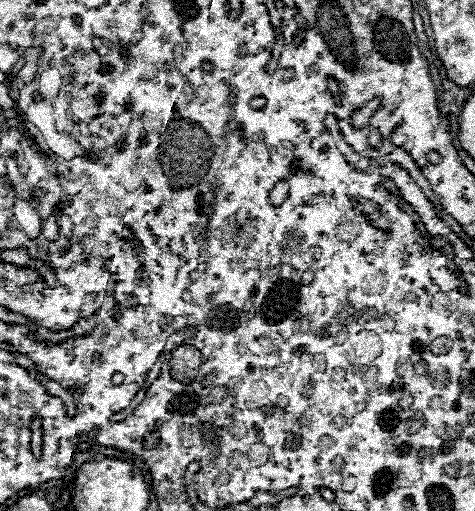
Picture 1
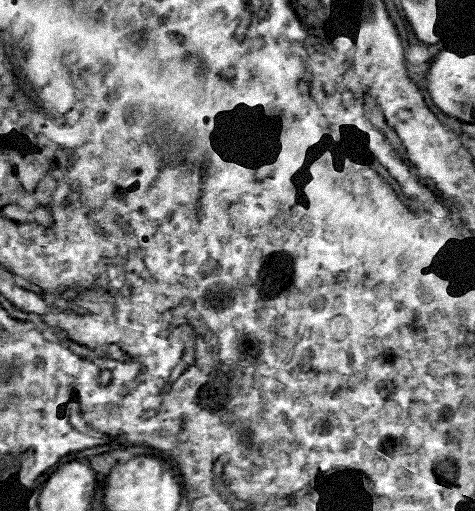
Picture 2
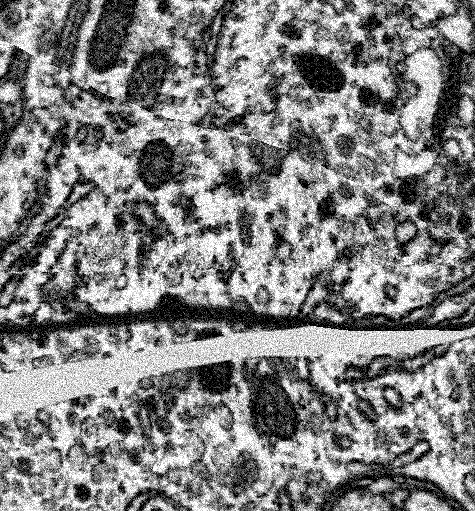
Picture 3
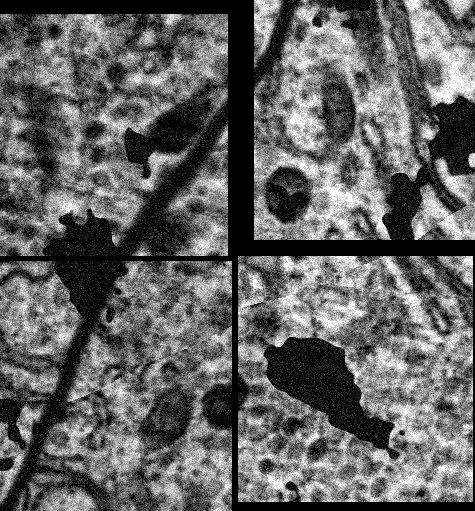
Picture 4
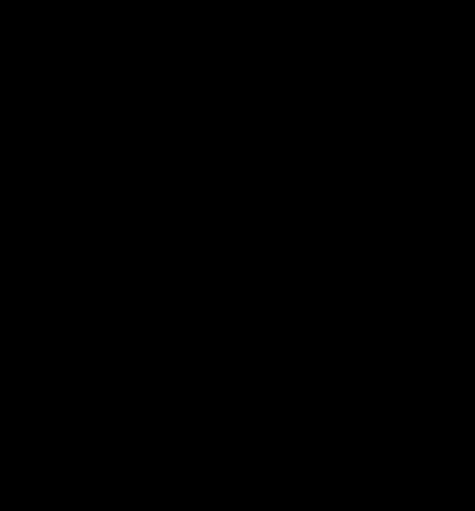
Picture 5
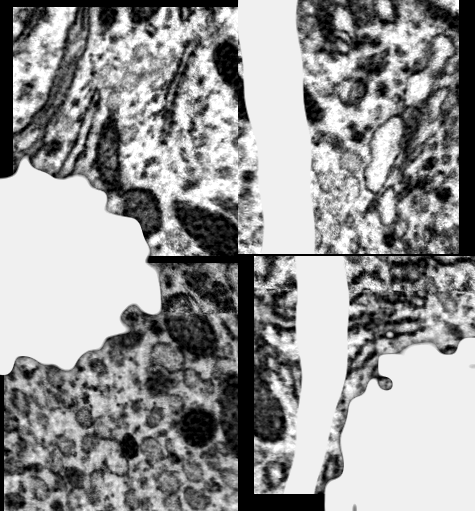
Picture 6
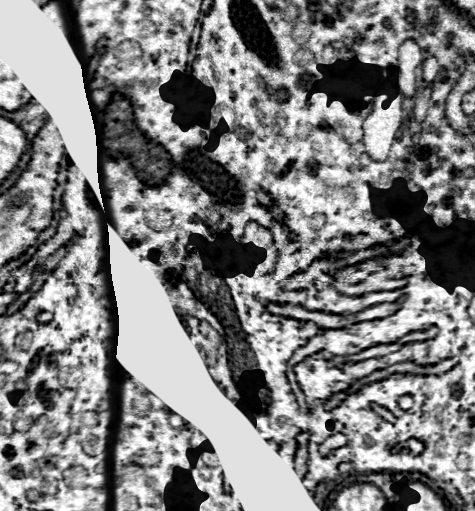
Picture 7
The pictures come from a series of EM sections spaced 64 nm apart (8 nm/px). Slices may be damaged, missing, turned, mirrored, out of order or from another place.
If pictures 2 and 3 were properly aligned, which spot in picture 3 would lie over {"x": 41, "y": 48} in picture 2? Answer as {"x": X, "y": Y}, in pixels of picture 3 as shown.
{"x": 432, "y": 74}

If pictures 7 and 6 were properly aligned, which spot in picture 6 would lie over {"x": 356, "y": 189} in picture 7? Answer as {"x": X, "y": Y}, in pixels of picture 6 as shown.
{"x": 354, "y": 219}

